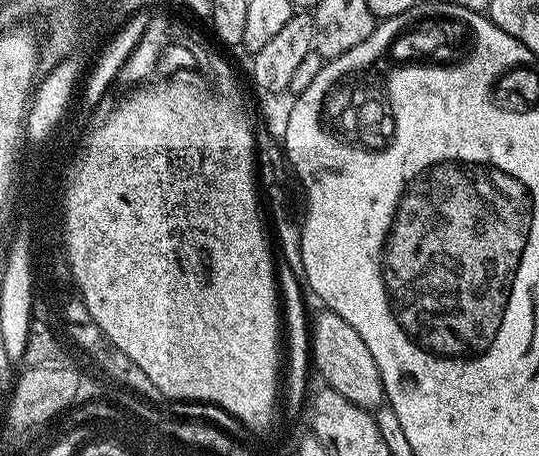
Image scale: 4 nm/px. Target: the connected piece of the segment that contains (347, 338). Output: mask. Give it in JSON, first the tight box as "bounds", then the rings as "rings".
{"bounds":[310,310,385,410],"rings":[[[330,310],[320,313],[310,325],[311,359],[317,376],[324,380],[322,383],[326,387],[341,394],[341,398],[349,398],[349,402],[368,410],[378,408],[385,400],[383,383],[377,362],[373,362],[373,354],[369,354],[369,346],[365,346],[361,334],[357,334],[357,330],[353,330],[353,326],[345,322],[345,318]]]}

